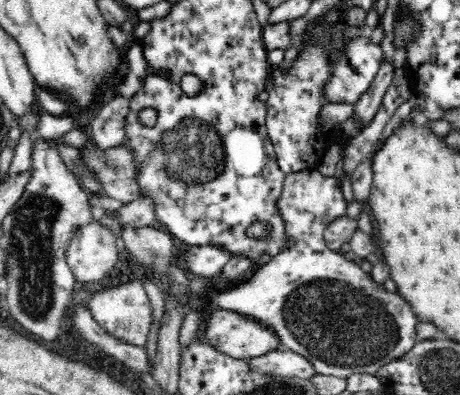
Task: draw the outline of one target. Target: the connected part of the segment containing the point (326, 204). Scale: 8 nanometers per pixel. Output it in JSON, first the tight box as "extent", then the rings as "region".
{"extent":[200,68,418,378],"region":[[[404,68],[394,69],[394,77],[386,89],[382,103],[373,117],[372,123],[366,127],[356,139],[350,139],[346,147],[344,176],[341,178],[324,177],[316,169],[310,172],[298,172],[285,175],[283,191],[279,200],[280,218],[284,223],[284,234],[288,238],[287,247],[238,285],[228,289],[210,289],[204,297],[200,297],[202,305],[214,309],[228,311],[248,311],[248,315],[260,315],[260,319],[268,319],[276,331],[280,331],[278,349],[292,350],[306,358],[314,373],[347,378],[354,373],[375,374],[380,367],[393,359],[402,357],[412,349],[418,341],[416,337],[416,313],[412,306],[396,292],[388,292],[384,286],[374,282],[368,273],[364,273],[359,265],[348,262],[342,253],[328,249],[324,241],[324,230],[335,219],[347,212],[347,203],[343,196],[342,182],[345,176],[351,177],[356,167],[365,161],[373,146],[381,139],[383,129],[400,105],[412,96],[411,85]]]}

